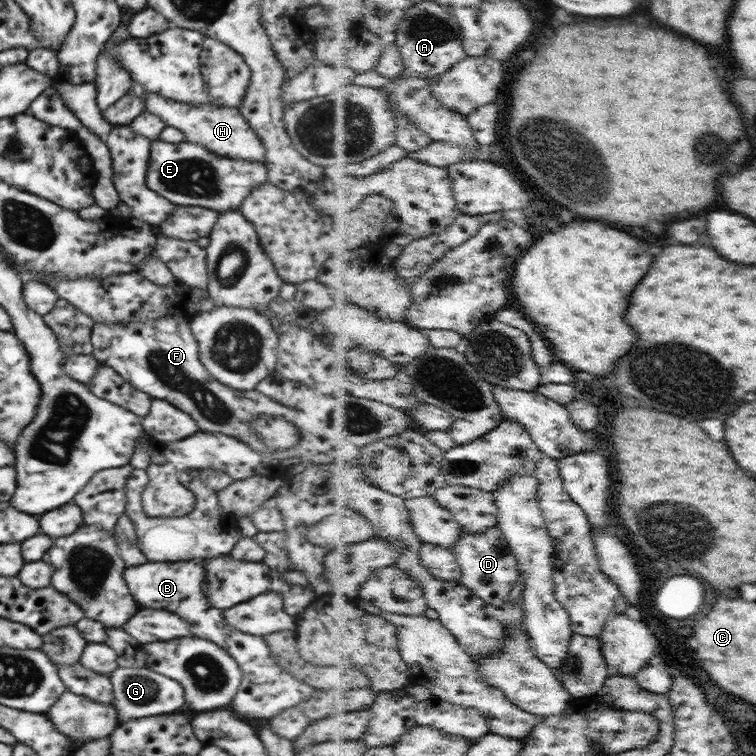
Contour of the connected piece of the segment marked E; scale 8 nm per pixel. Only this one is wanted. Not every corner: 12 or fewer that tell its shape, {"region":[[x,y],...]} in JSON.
{"region":[[152,141],[146,185],[172,204],[238,209],[268,168]]}

